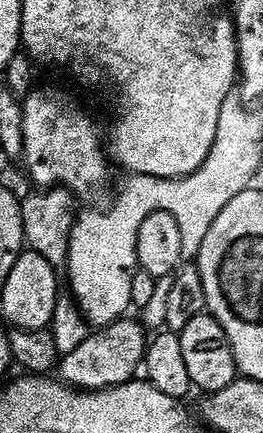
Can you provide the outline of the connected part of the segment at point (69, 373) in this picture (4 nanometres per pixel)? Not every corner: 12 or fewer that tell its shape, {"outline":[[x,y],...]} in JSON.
{"outline":[[118,318],[87,334],[58,361],[78,390],[134,379],[147,331]]}

